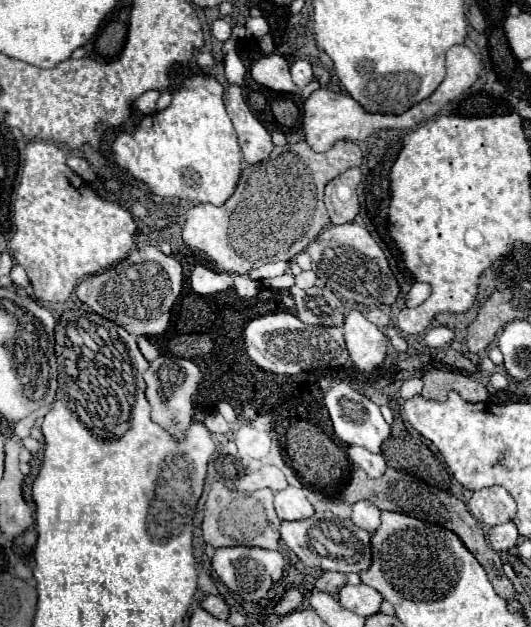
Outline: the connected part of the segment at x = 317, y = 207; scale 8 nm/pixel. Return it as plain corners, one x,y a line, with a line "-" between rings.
306,141
274,147
272,155
266,161
260,161
258,165
248,165
238,179
238,187
234,195
220,207
216,205
196,205
186,213
182,239
186,245
196,247
204,251
218,269
224,269
228,273
244,275
252,271
254,267
260,267
264,263
272,261
290,261
300,251
306,249
306,245
330,223
330,217
324,207
324,187
328,181
338,177
350,167
360,167
362,153
356,143
352,141
338,141
330,151
326,153
314,153

